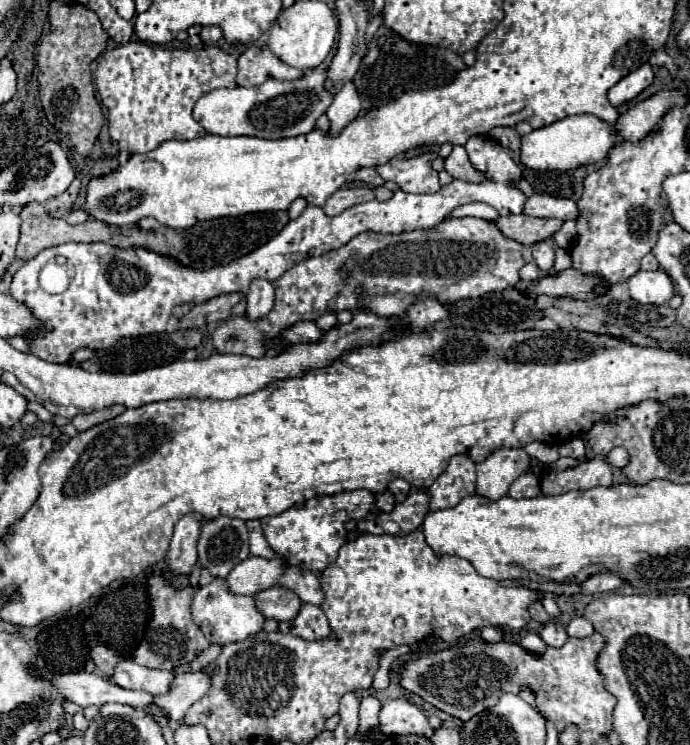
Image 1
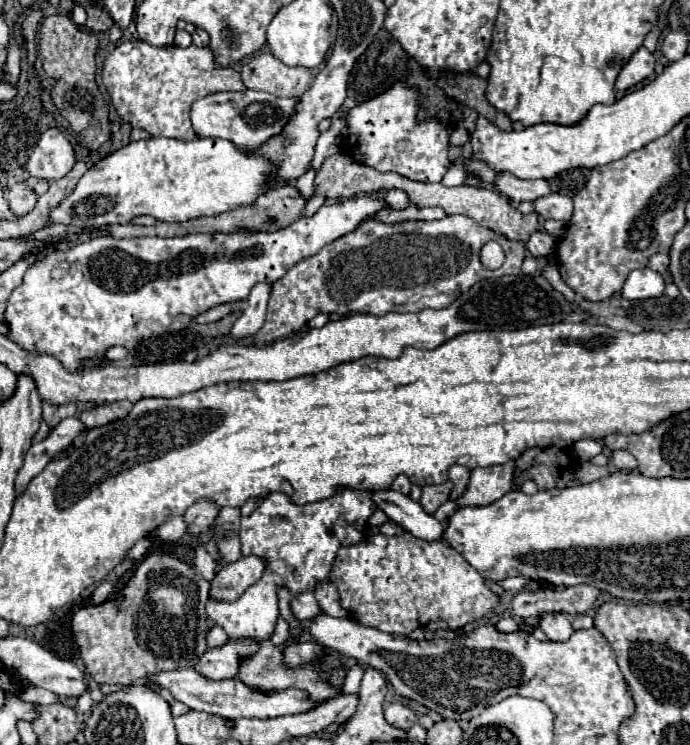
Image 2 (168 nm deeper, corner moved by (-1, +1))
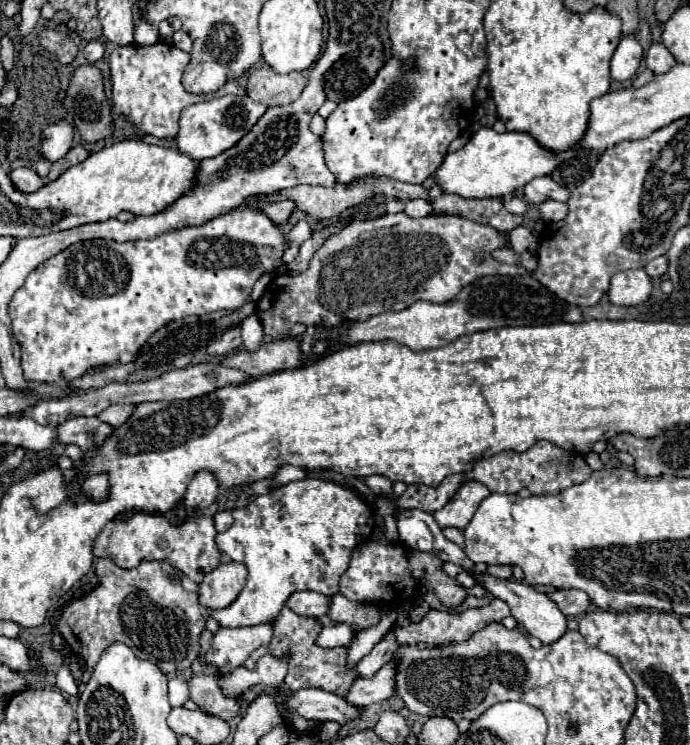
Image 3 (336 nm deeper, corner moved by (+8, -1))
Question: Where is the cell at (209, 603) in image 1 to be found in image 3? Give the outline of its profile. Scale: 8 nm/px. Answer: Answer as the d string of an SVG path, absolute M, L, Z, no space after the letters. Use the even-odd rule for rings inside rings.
M313 478L273 488L245 508L235 508L233 526L217 534L215 540L223 554L247 566L249 576L237 600L223 610L213 610L211 616L223 628L255 626L273 622L287 598L297 590L337 594L339 578L349 568L351 552L359 544L357 534L363 532L371 514L371 506L357 492Z

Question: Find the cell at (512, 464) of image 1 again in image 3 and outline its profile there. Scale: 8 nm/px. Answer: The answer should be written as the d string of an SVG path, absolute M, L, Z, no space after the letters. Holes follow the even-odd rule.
M465 482L465 486L461 486L461 490L441 510L437 510L433 514L433 518L439 524L439 528L465 530L465 526L469 524L469 520L473 518L473 514L477 510L477 506L489 494L491 492L485 490L485 486L481 486L479 482Z

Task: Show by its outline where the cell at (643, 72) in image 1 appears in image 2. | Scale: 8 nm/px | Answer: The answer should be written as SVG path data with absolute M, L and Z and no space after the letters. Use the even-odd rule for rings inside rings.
M640 48L640 50L630 58L630 62L622 68L622 72L618 74L616 90L626 92L628 88L640 84L642 80L646 80L646 78L652 76L652 74L654 74L654 56L652 56L646 48Z

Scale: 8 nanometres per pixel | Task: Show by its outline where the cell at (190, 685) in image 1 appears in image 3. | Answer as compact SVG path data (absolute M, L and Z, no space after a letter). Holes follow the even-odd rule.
M257 624L257 626L239 626L239 628L221 628L209 654L205 654L205 662L211 662L217 672L231 672L249 658L249 654L261 646L267 646L273 636L273 624Z

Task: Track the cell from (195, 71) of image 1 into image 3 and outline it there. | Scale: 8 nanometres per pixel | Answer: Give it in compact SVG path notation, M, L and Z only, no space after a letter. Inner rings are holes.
M157 42L151 46L133 44L133 46L115 48L109 56L115 112L129 116L131 122L145 134L151 134L155 138L175 138L175 134L179 132L177 126L179 114L185 106L213 100L225 94L235 94L235 96L245 94L245 88L239 86L235 80L227 82L221 90L211 94L199 94L199 96L189 94L181 84L181 76L187 64L189 64L189 54L165 42Z

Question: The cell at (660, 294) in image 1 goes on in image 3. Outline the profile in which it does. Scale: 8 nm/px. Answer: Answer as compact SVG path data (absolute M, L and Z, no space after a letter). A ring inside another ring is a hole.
M643 268L623 270L611 278L611 288L607 292L609 302L617 306L637 306L643 304L651 294L651 278Z

